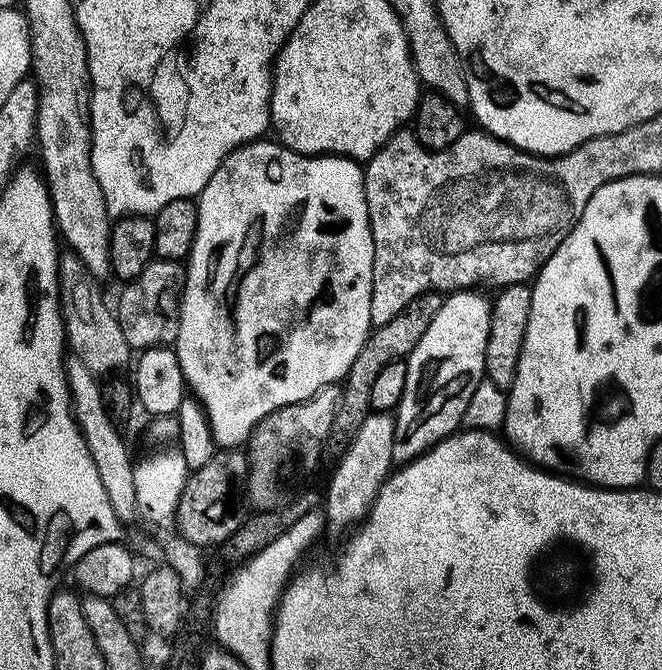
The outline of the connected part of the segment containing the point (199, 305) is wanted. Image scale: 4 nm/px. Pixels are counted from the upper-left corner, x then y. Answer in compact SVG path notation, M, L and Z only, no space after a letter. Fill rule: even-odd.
M249 142L229 152L220 168L200 191L196 205L196 233L192 251L186 257L184 283L180 293L180 325L174 351L182 366L184 383L191 395L200 401L208 415L210 430L221 449L239 449L247 445L248 435L262 418L294 403L308 400L322 387L343 381L348 375L358 350L368 340L372 331L370 298L372 297L372 267L374 266L374 242L372 227L368 221L368 207L364 197L364 170L357 161L335 154L304 156L291 148L265 142ZM312 172L320 172L320 184Z

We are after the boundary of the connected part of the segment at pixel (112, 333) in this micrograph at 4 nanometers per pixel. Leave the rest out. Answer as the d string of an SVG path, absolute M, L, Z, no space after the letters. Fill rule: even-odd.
M71 252L65 254L63 253L57 259L57 264L59 266L60 311L64 320L67 345L71 351L74 350L75 359L80 360L93 375L108 376L117 373L114 371L124 367L127 363L128 365L131 363L132 349L126 342L126 338L123 337L122 328L118 325L115 311L109 303L106 304L100 286L96 282L98 281L97 277L87 270L85 264L79 260L77 255Z

